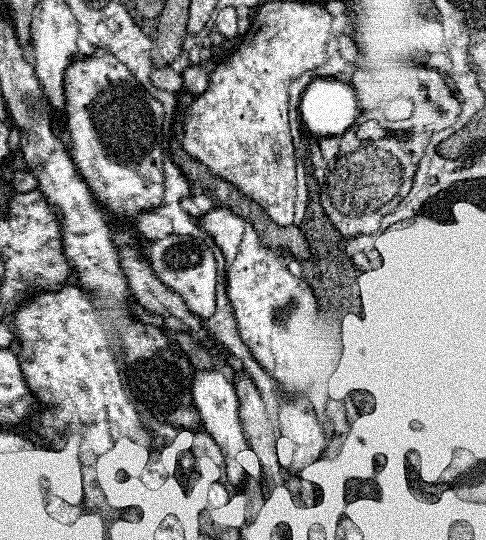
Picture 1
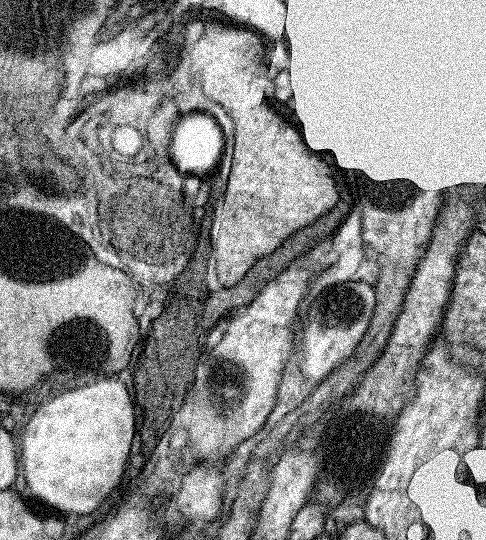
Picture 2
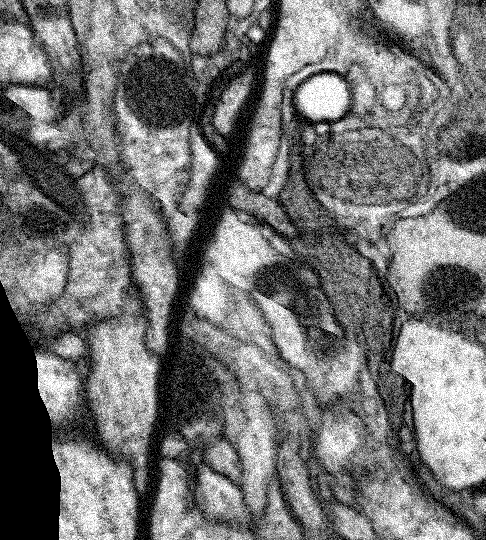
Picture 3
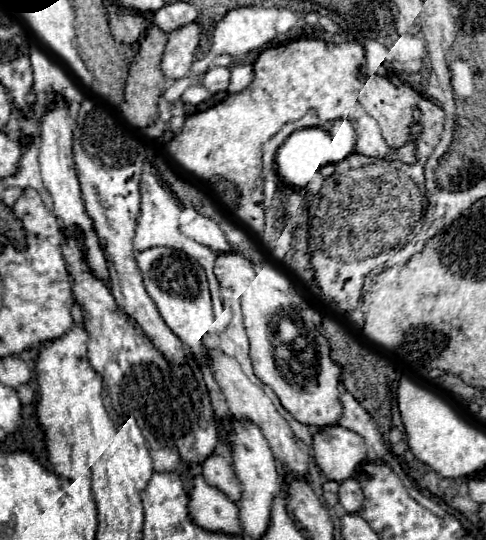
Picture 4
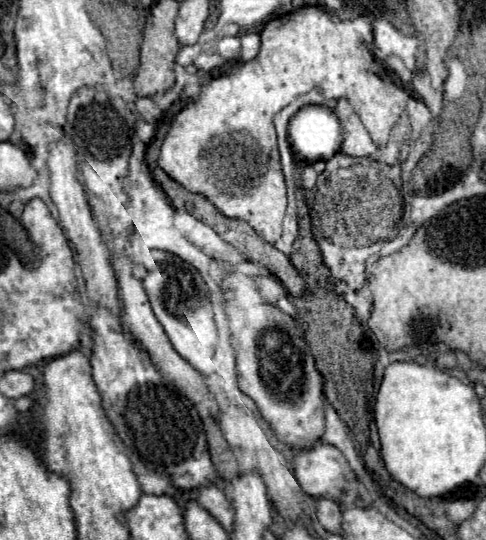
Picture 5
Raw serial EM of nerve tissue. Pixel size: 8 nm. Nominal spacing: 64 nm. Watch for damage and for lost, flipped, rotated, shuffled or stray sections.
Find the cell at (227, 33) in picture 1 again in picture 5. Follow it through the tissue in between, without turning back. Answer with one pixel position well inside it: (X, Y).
(230, 49)

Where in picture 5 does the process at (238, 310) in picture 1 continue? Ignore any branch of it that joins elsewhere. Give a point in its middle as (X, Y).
(274, 370)

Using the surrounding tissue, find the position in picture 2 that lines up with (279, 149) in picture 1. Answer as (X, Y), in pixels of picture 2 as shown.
(234, 211)

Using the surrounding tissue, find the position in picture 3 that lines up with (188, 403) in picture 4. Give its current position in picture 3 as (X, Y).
(195, 397)

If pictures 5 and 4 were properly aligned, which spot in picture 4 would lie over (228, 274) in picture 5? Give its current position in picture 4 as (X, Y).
(232, 273)

